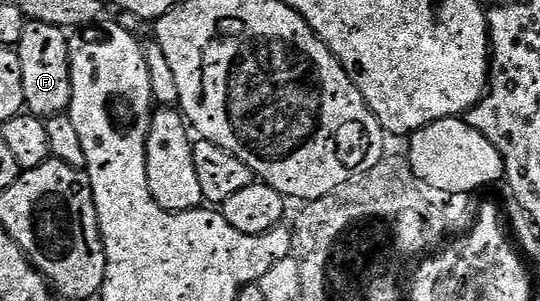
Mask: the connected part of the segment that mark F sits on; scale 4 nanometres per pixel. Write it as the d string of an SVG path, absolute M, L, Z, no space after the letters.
M47 22L26 23L23 38L17 44L19 62L23 66L23 98L28 115L48 118L69 111L71 102L71 70L69 69L69 46L66 29L47 26Z

